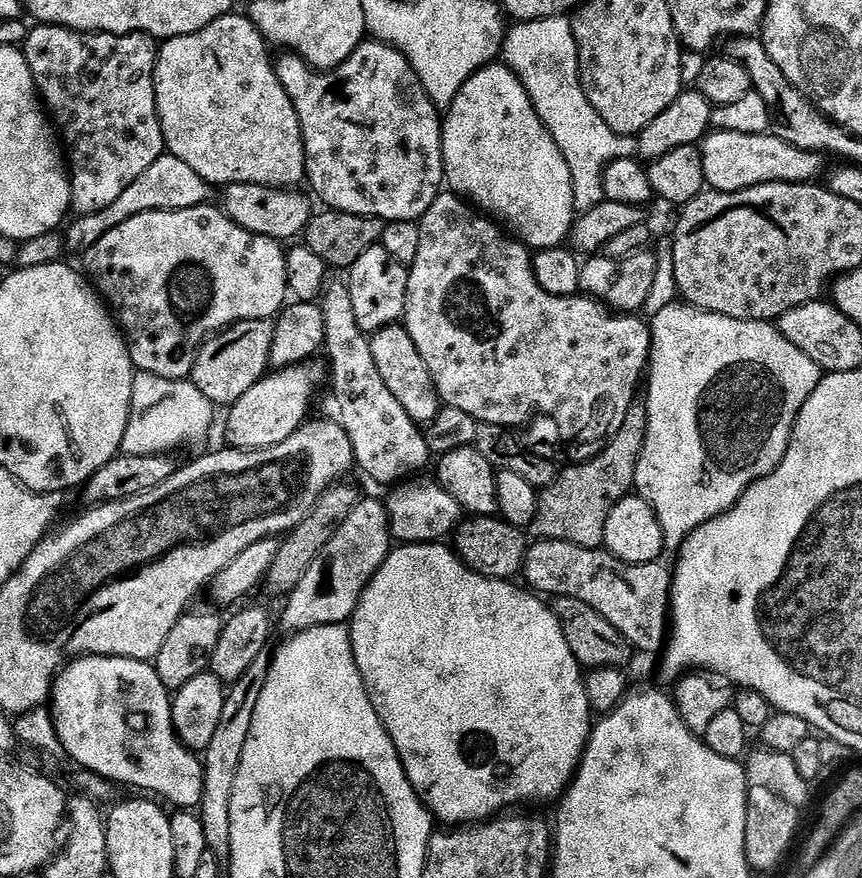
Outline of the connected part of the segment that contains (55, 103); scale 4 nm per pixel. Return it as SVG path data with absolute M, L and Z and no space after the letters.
M40 24L29 31L28 39L22 45L22 51L32 71L32 77L36 80L39 95L42 97L58 132L58 127L60 127L60 132L64 135L64 144L68 147L69 157L67 156L67 159L70 161L70 179L76 187L72 194L72 208L82 216L89 216L98 210L106 210L106 206L110 206L110 202L118 202L121 188L132 187L134 178L142 178L142 174L146 174L146 170L150 170L150 166L154 166L154 162L158 162L158 158L165 155L166 152L164 131L156 109L157 37L150 36L147 32L130 32L127 36L117 36L115 32L74 32L70 28Z

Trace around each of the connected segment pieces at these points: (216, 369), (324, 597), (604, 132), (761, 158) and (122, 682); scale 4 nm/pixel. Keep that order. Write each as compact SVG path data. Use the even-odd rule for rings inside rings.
M243 320L219 333L201 351L194 373L194 383L213 405L231 406L259 380L263 380L272 363L276 326L272 320Z
M361 499L342 525L338 526L325 553L313 562L301 582L287 597L283 626L297 634L314 627L345 625L355 616L365 589L384 564L392 549L388 511L380 499Z
M567 15L551 16L545 20L526 20L515 25L517 28L507 33L502 49L503 63L524 84L532 104L540 115L540 121L554 138L560 148L560 153L566 158L570 166L570 174L574 182L576 194L576 207L587 210L604 203L604 172L608 165L616 160L632 158L637 155L638 144L633 137L620 136L606 124L590 102L584 89L582 79L582 57L580 43L576 40L576 31L573 21Z
M709 131L702 141L704 153L704 179L713 192L741 192L759 184L802 184L807 185L820 172L821 153L807 152L788 144L775 134L734 134L733 132Z
M130 656L83 657L57 679L54 689L56 730L63 750L65 748L80 763L81 769L95 772L118 786L129 784L132 788L141 788L144 791L141 793L156 798L165 796L170 803L177 804L177 809L192 810L204 796L205 765L182 739L174 719L173 697L168 696L168 692L169 685L147 660L133 660Z

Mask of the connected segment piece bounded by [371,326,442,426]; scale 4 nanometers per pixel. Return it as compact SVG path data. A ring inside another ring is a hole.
M393 326L381 328L371 337L374 362L378 362L378 370L390 386L390 394L402 402L406 414L421 426L427 426L435 420L442 409L440 391L436 388L436 378L426 366L414 338L408 333L407 327Z

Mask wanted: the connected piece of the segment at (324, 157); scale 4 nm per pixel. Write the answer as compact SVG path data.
M375 38L365 39L354 50L354 54L339 68L331 70L317 70L307 64L304 59L295 54L284 54L281 60L275 61L276 73L286 90L286 94L292 96L292 101L296 107L296 113L300 119L300 125L304 131L304 155L307 160L306 176L312 179L312 188L320 192L320 196L325 200L329 209L338 212L349 212L359 216L370 216L377 220L391 222L394 220L419 221L430 210L430 206L436 201L446 184L446 173L444 170L444 126L441 113L436 107L436 103L428 96L428 91L422 86L414 66L408 61L408 57L396 48L391 48L389 44L383 44L381 40Z

